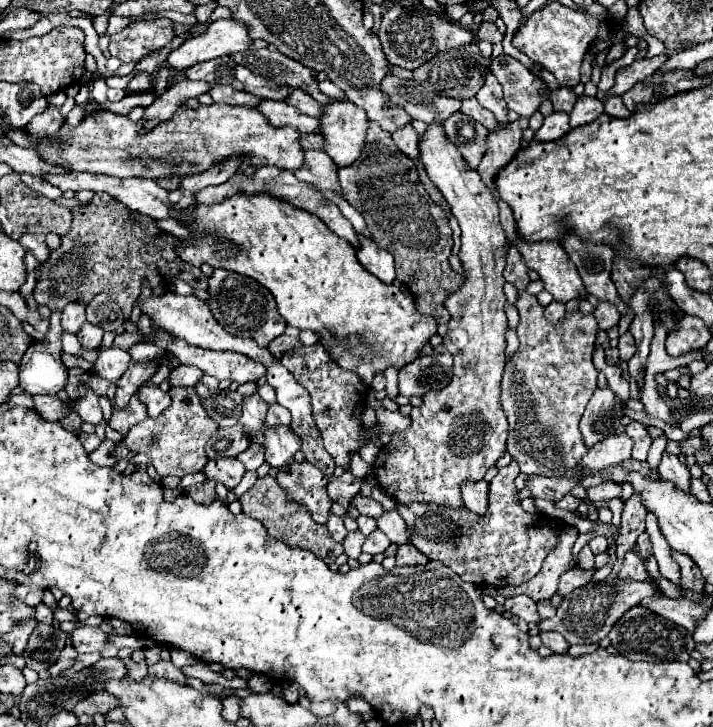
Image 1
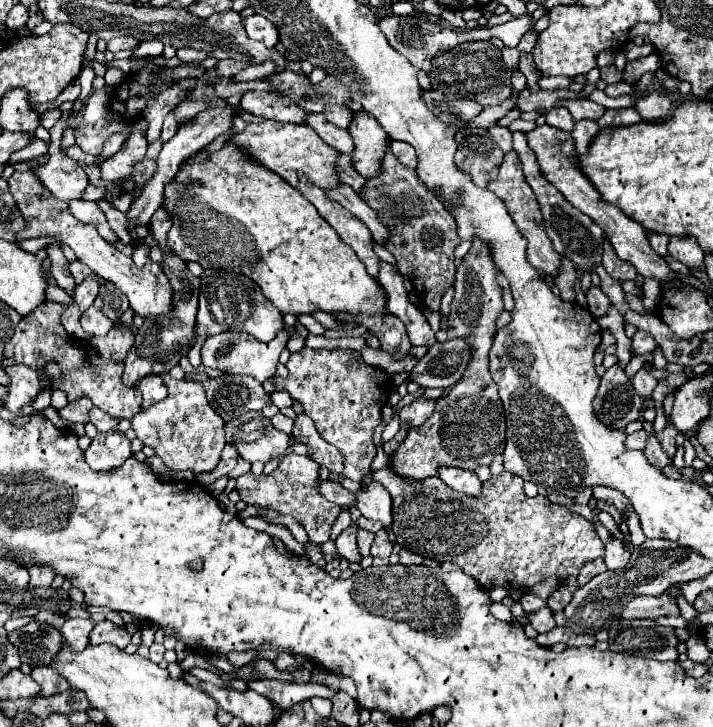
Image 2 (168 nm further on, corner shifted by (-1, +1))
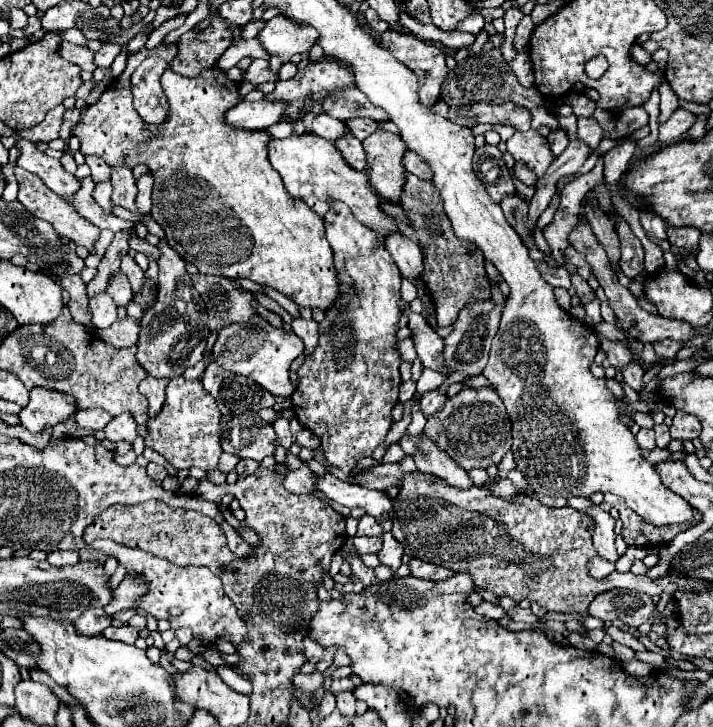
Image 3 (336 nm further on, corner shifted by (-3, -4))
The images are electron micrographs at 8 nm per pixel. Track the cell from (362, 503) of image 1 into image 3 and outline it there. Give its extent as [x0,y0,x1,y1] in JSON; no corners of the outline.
[283,465,315,495]

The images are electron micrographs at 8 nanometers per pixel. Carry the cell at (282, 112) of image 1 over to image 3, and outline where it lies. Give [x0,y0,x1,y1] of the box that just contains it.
[335,135,369,171]

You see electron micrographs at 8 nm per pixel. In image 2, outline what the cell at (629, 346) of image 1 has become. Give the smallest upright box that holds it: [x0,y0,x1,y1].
[631,330,657,354]

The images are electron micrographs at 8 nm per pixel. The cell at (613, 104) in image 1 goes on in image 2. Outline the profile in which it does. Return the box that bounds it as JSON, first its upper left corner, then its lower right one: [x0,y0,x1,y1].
[597,108,641,128]

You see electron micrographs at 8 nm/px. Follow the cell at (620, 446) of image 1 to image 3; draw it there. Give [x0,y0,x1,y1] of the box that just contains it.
[637,429,655,449]

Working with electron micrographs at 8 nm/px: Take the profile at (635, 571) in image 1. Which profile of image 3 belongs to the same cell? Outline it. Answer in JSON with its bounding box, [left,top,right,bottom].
[583,505,619,563]

